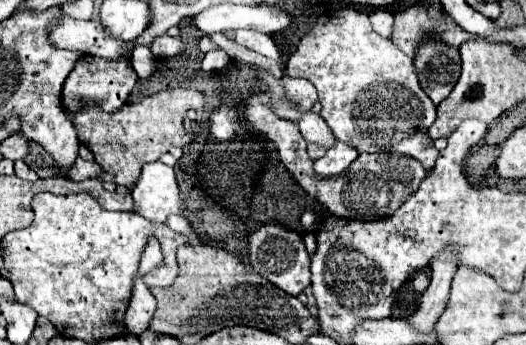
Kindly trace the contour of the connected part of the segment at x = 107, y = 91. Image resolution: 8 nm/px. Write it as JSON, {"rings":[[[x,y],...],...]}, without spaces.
{"rings":[[[127,50],[117,60],[81,56],[75,62],[73,70],[69,72],[69,76],[63,84],[63,102],[67,104],[69,112],[77,112],[77,110],[83,108],[83,104],[79,104],[79,100],[85,100],[89,104],[99,104],[105,112],[113,112],[113,110],[119,110],[125,104],[125,100],[127,100],[127,96],[129,96],[129,92],[133,90],[135,84],[137,84],[137,74],[131,68]]]}

